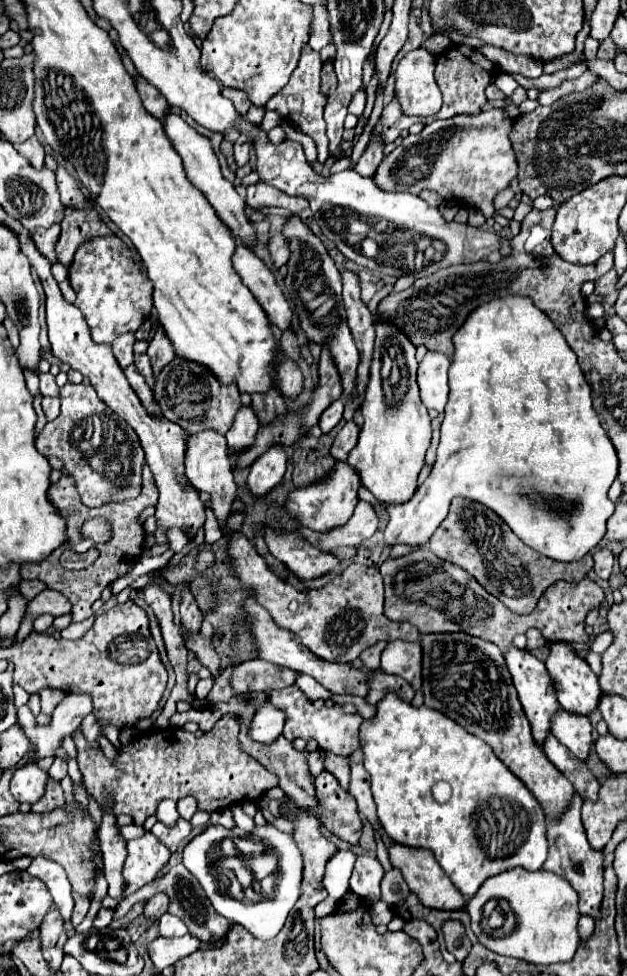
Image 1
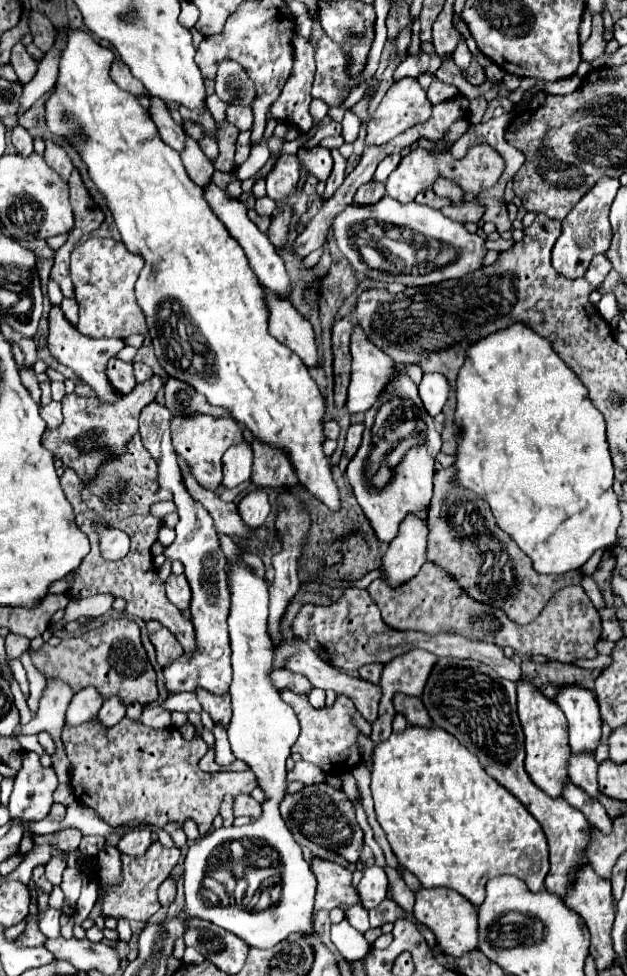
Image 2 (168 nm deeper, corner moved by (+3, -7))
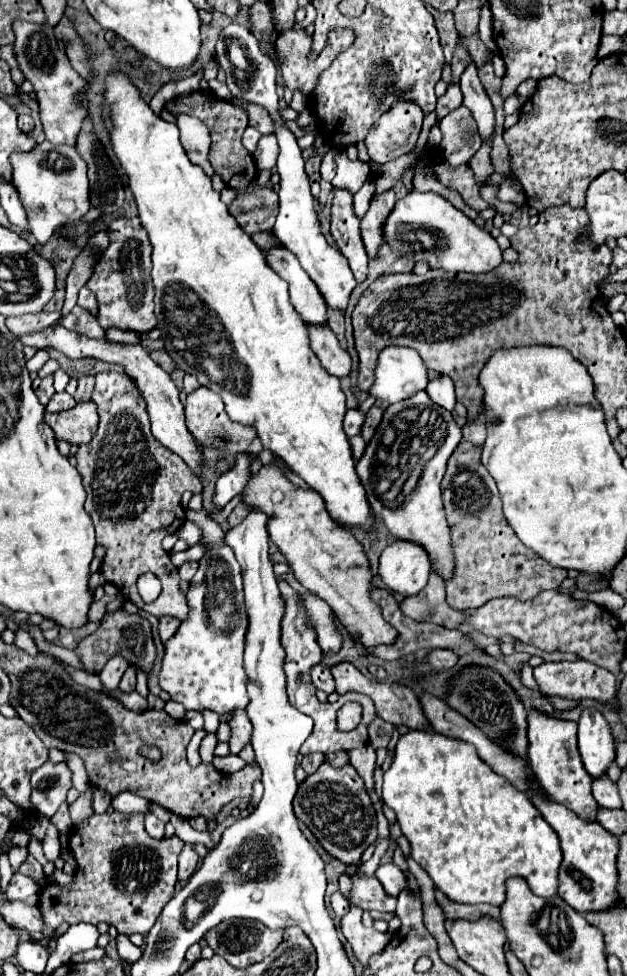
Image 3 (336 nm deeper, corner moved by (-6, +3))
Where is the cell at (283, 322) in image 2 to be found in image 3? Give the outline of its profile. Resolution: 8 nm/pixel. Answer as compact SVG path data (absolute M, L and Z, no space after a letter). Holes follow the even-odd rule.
M307 324L307 332L309 344L321 366L337 378L347 376L351 372L351 356L339 346L333 330L327 324Z

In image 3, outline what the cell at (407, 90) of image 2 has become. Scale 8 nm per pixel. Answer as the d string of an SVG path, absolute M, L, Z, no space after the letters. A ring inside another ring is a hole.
M409 100L395 102L369 130L365 144L369 156L377 162L391 162L407 154L421 132L423 110Z

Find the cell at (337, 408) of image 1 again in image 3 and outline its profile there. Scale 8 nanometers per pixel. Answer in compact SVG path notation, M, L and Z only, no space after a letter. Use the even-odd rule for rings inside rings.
M349 410L345 414L345 420L343 420L343 428L345 428L345 434L347 436L355 436L361 432L361 426L363 426L363 420L365 416L359 412L359 410Z

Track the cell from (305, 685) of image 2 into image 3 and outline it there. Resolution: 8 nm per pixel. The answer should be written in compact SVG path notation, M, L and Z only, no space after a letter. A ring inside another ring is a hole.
M315 664L315 666L311 668L311 680L313 680L313 686L315 686L317 690L323 690L323 692L327 692L327 694L331 694L331 692L335 690L335 684L333 684L333 680L331 680L331 672L329 672L329 668L323 666L323 664Z

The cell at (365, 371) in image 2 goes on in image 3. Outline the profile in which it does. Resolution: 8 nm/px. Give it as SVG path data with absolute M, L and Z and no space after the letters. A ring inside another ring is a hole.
M387 346L379 352L375 382L367 390L381 402L399 402L427 386L427 368L413 348Z

